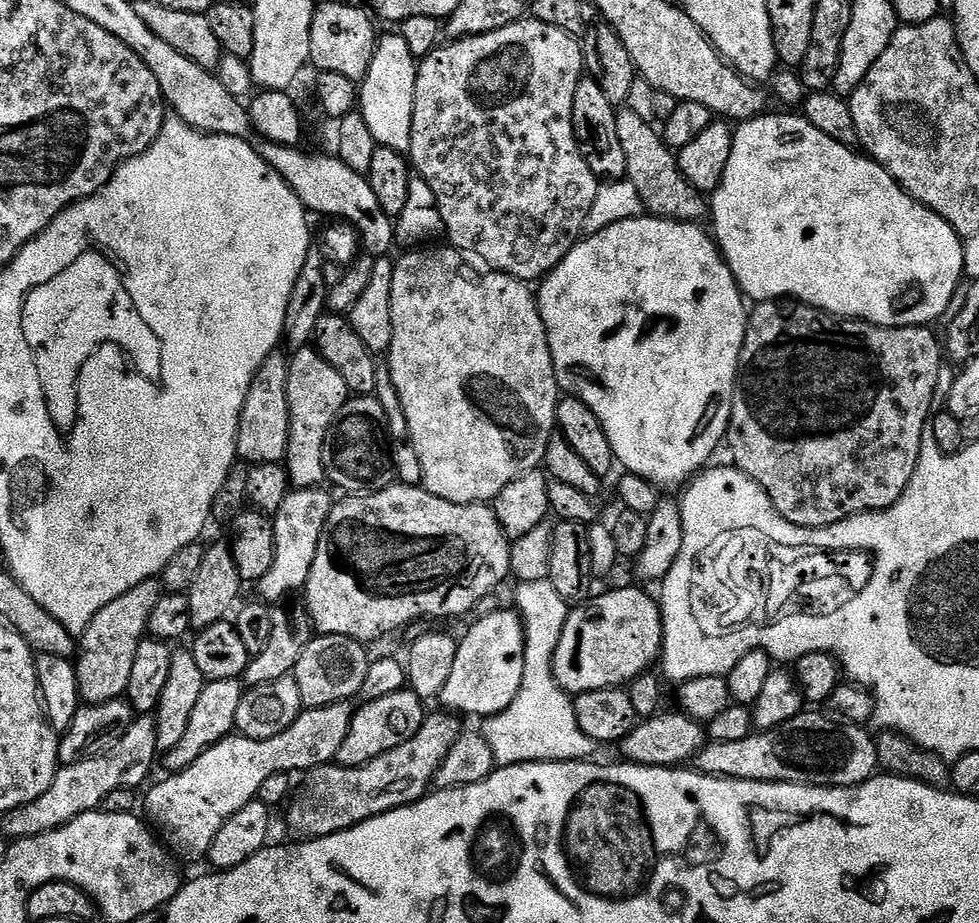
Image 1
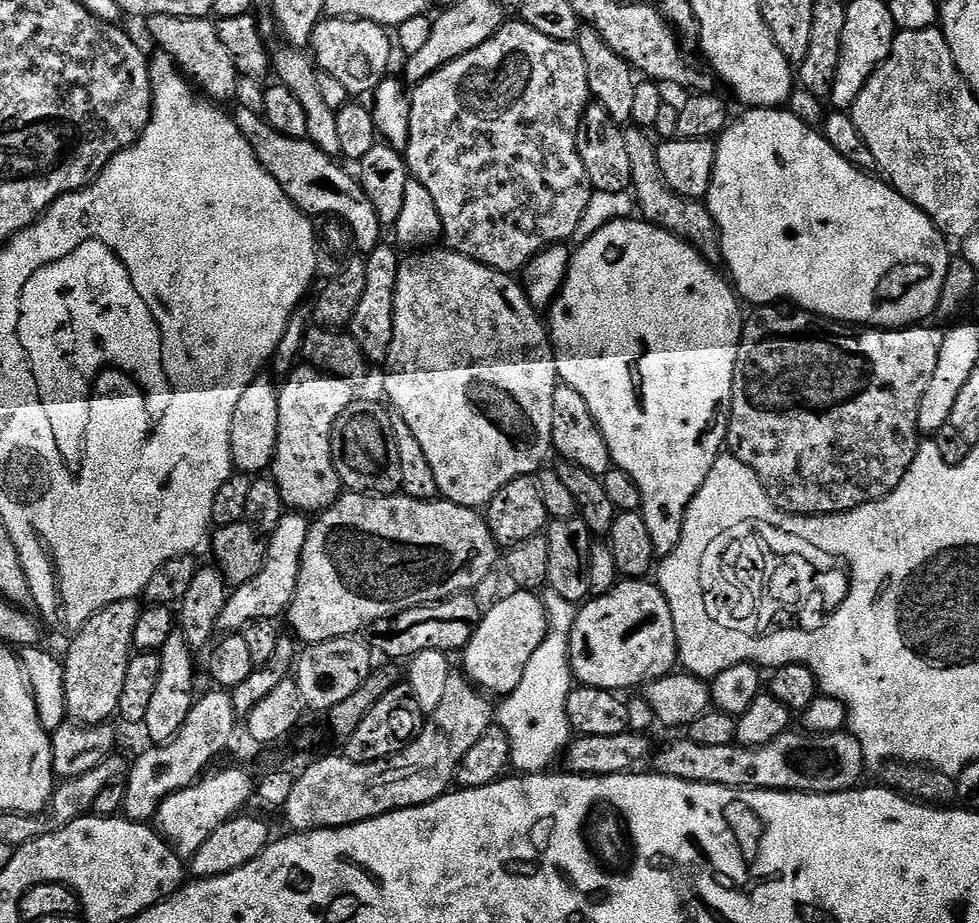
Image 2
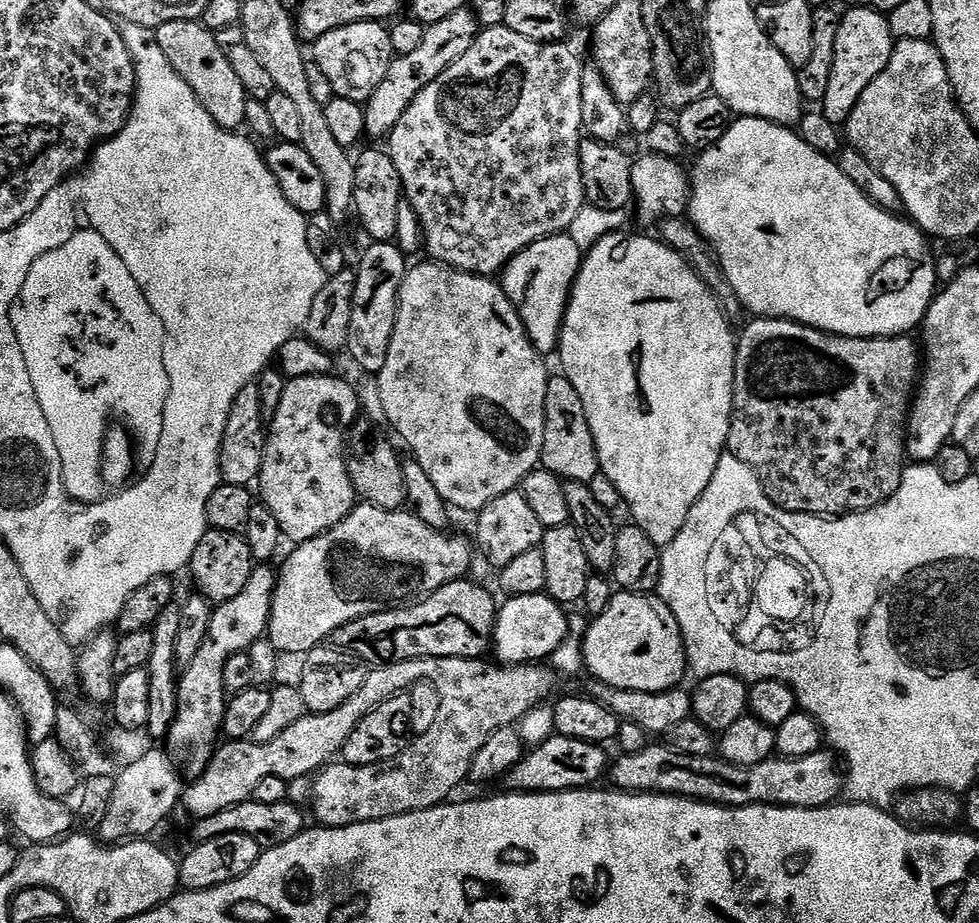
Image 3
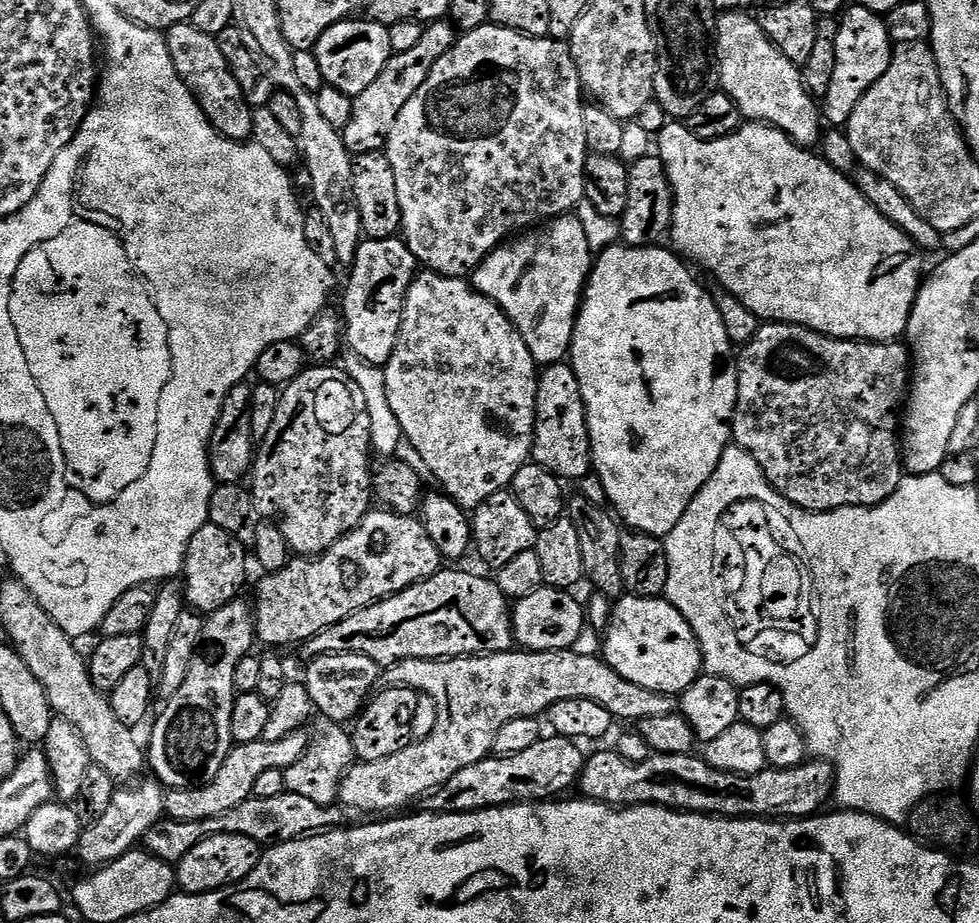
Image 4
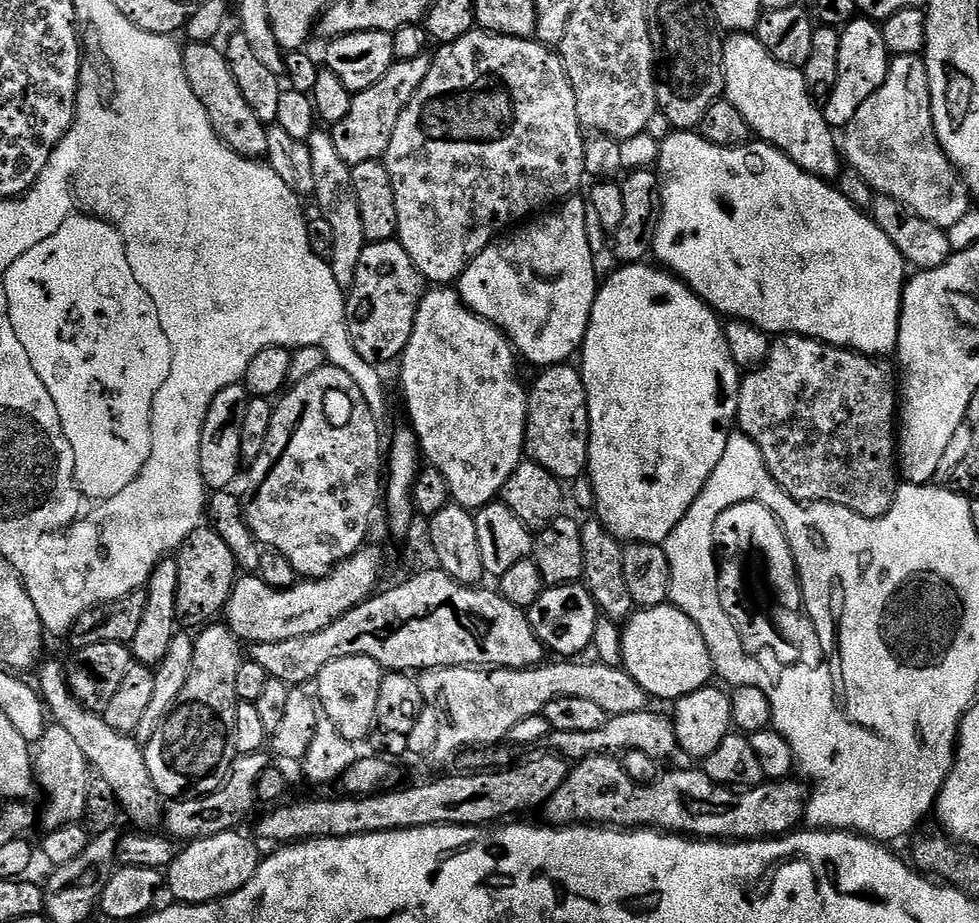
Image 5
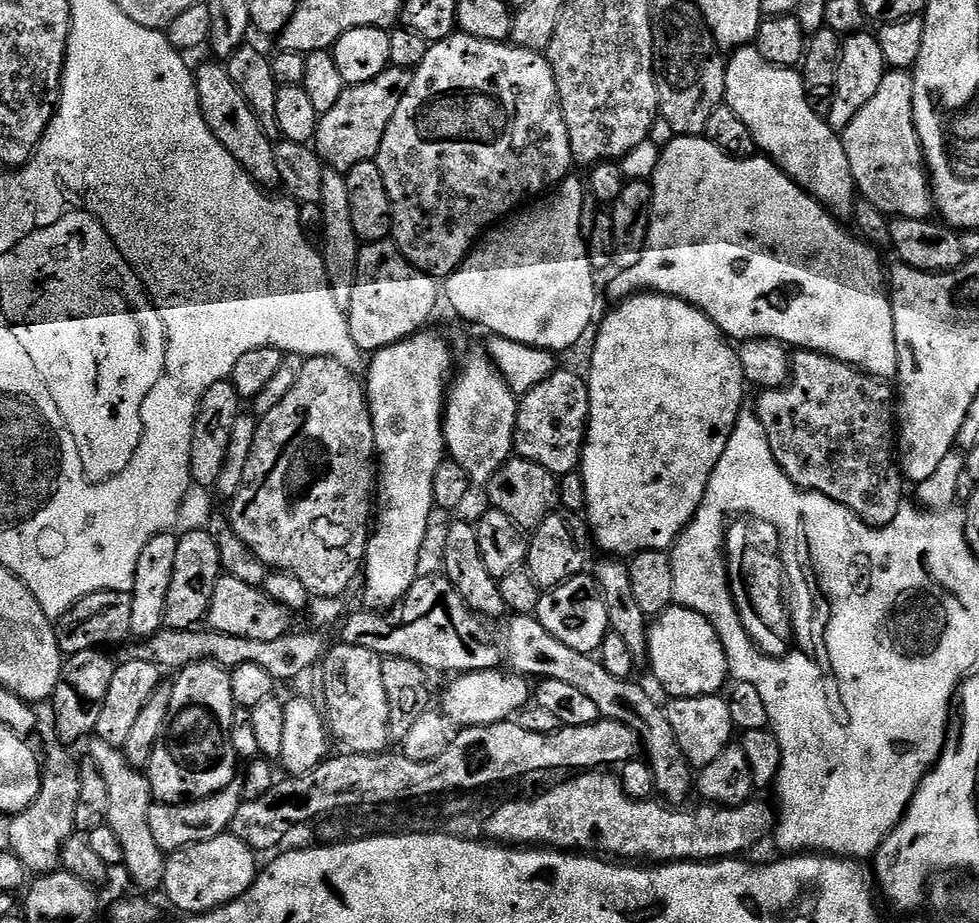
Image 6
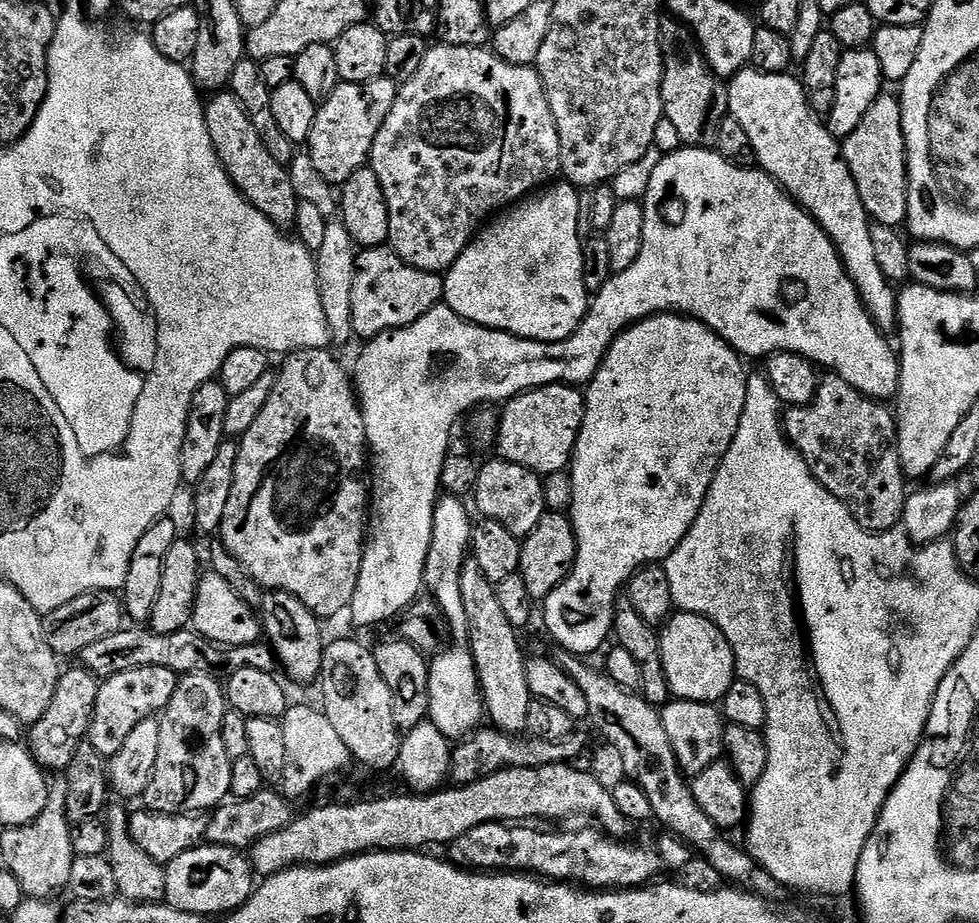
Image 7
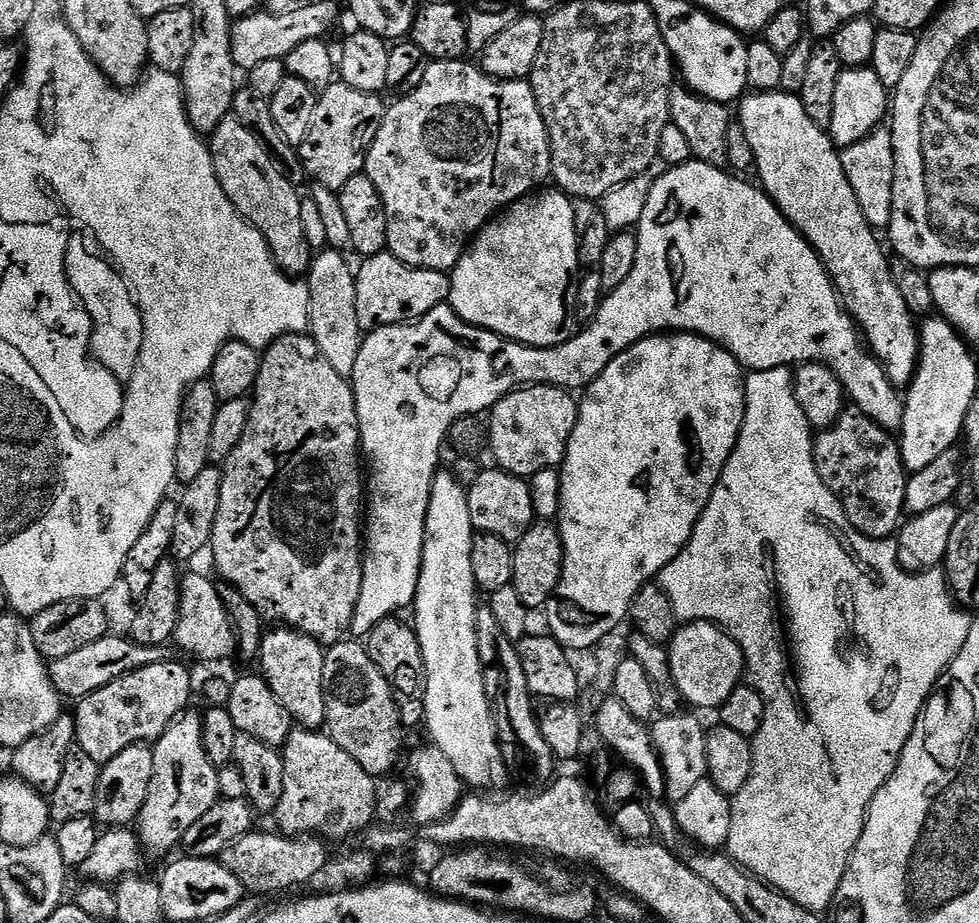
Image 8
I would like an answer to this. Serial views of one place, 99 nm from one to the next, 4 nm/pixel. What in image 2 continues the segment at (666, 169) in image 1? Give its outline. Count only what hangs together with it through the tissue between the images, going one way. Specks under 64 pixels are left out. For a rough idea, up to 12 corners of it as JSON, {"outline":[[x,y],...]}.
{"outline":[[625,129],[639,215],[693,247],[715,241],[703,201],[670,190],[645,131]]}

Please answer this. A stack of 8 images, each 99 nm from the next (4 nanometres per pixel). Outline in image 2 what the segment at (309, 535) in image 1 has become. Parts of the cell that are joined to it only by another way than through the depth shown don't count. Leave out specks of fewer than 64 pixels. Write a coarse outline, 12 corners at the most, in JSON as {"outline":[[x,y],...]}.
{"outline":[[289,511],[262,570],[229,591],[216,623],[236,634],[292,605],[309,517]]}

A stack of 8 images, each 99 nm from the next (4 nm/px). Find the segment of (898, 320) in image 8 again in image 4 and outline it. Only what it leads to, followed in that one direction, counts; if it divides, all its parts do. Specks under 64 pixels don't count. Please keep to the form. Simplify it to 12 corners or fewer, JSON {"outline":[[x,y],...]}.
{"outline":[[744,10],[719,17],[719,87],[802,148],[822,139],[803,71]]}

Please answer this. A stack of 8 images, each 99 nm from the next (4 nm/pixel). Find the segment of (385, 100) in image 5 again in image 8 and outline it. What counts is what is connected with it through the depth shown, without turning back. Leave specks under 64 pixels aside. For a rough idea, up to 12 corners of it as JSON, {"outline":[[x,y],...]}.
{"outline":[[333,82],[298,145],[338,190],[364,172],[385,97]]}

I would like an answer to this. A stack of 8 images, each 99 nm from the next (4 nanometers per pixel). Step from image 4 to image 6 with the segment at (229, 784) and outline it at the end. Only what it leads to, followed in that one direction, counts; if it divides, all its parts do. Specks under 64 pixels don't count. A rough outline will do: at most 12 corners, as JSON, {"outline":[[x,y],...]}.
{"outline":[[243,783],[183,804],[150,806],[166,854],[225,835],[245,802]]}

